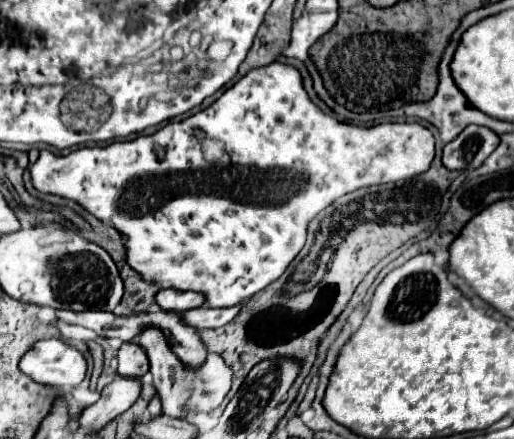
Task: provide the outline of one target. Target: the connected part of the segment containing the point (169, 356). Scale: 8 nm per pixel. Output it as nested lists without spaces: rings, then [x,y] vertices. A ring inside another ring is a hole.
[[[151,325],[151,327],[143,329],[137,335],[135,343],[139,347],[143,347],[143,351],[149,357],[151,373],[153,373],[153,383],[155,383],[155,389],[157,389],[157,393],[161,397],[163,413],[165,415],[171,415],[171,417],[189,417],[193,413],[209,413],[211,409],[215,409],[215,407],[221,405],[221,401],[225,399],[227,391],[231,389],[231,369],[215,353],[209,353],[205,365],[201,369],[197,369],[195,373],[191,373],[175,357],[175,353],[167,345],[167,339],[165,339],[165,335],[163,335],[163,331],[159,327]]]

